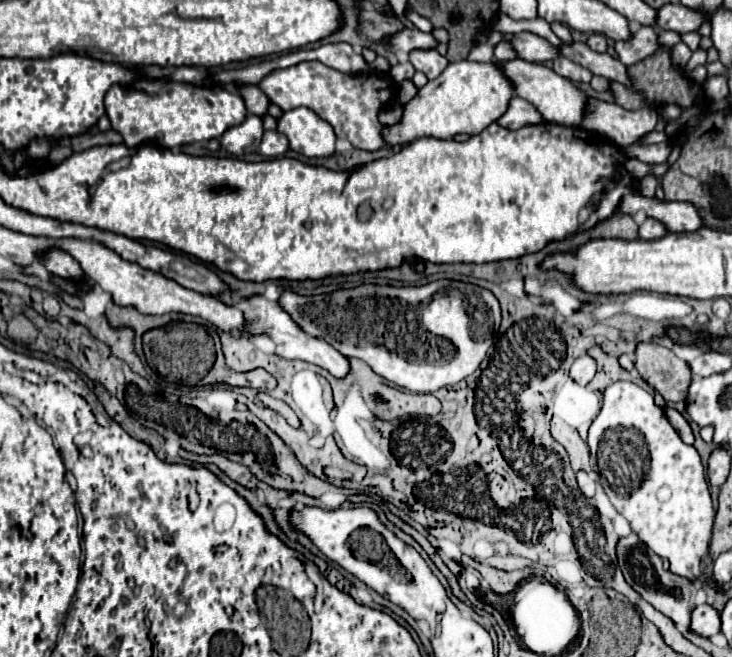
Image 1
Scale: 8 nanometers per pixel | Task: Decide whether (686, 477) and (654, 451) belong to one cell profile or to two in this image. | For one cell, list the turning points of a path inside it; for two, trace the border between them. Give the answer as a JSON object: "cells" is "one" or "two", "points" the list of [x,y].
{"cells":"one","points":[[670,479]]}

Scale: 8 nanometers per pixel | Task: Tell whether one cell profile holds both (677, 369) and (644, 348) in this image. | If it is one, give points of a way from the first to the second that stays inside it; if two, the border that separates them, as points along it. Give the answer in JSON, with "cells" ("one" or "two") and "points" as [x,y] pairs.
{"cells":"one","points":[[661,360]]}

